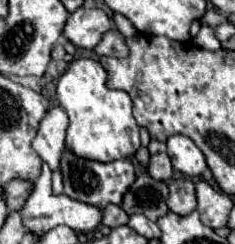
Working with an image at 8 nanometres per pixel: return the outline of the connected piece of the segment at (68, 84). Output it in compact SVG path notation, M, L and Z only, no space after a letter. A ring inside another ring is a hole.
M75 59L57 81L57 97L69 115L67 149L97 161L113 161L133 157L141 147L139 125L133 117L133 101L125 91L107 85L109 73L95 59Z

